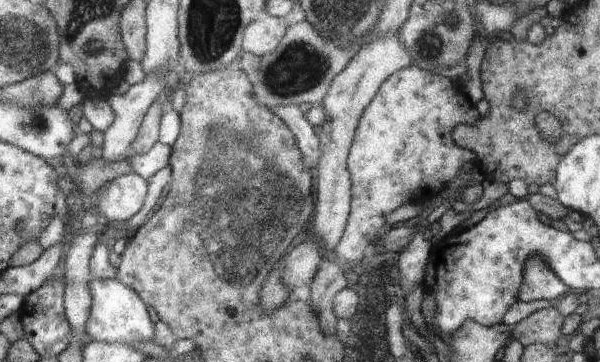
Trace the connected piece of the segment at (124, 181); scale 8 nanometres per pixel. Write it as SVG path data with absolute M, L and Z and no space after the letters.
M121 174L109 181L109 185L97 192L95 209L100 215L102 224L107 221L127 221L131 215L143 207L147 195L147 181L139 174Z

